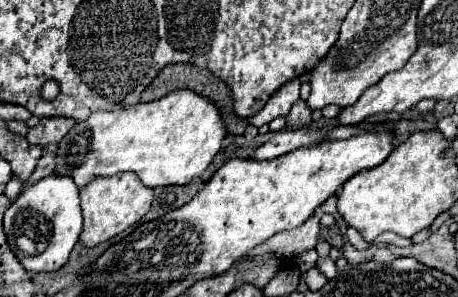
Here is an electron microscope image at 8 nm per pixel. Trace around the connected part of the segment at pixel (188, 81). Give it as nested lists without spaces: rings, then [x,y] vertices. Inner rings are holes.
[[[177,63],[177,65],[167,65],[157,77],[155,81],[141,93],[141,101],[143,103],[149,103],[149,101],[155,101],[155,99],[161,99],[165,95],[169,95],[171,91],[177,91],[177,89],[191,89],[195,93],[199,93],[201,97],[209,99],[211,103],[217,105],[221,117],[223,117],[223,125],[227,129],[227,133],[231,135],[243,135],[245,127],[247,127],[247,119],[241,119],[241,117],[235,117],[231,113],[231,91],[227,89],[227,85],[223,85],[223,81],[217,81],[215,77],[211,77],[209,71],[205,69],[199,69],[195,65],[187,65],[187,63]]]

